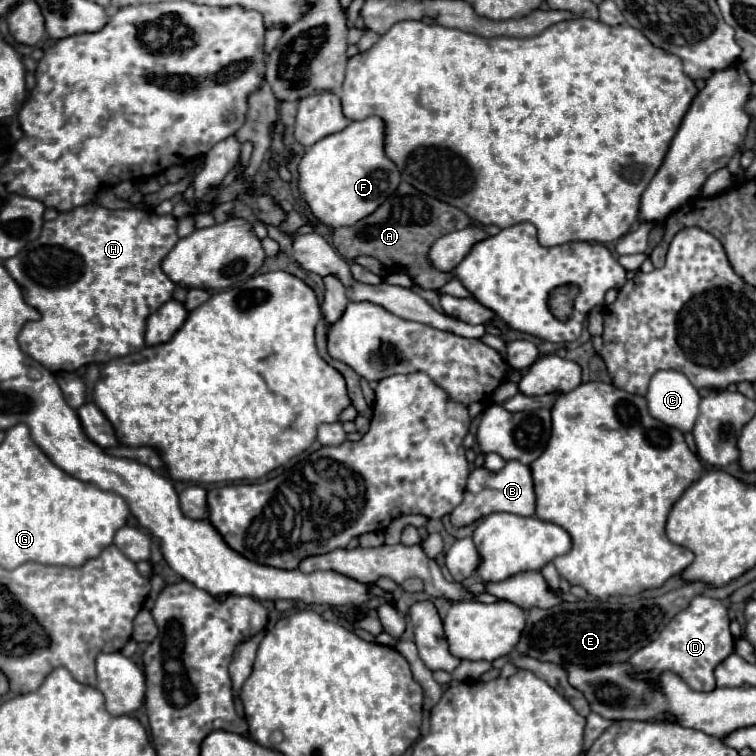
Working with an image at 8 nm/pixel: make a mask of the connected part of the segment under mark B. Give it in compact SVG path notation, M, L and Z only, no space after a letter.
M511 460L505 468L497 474L487 472L485 468L477 468L471 472L467 480L465 500L451 512L453 526L467 526L491 512L515 512L519 516L533 516L535 514L535 492L533 492L533 478L531 468Z

